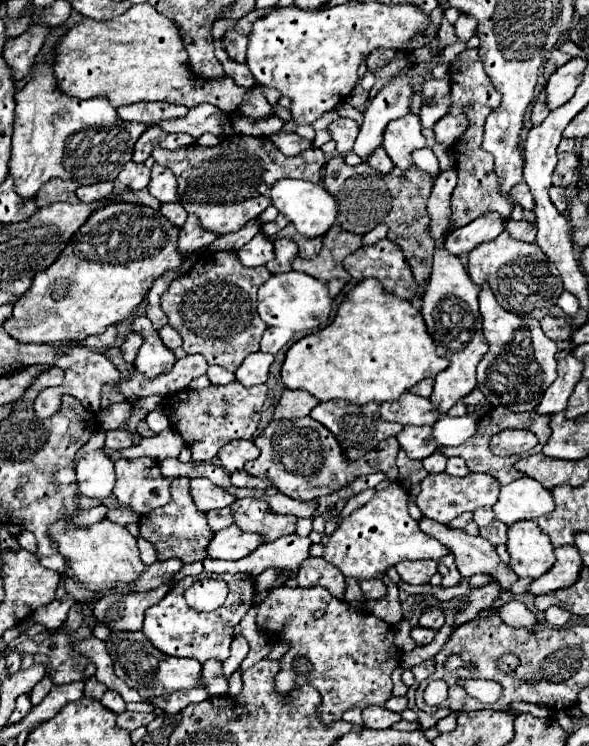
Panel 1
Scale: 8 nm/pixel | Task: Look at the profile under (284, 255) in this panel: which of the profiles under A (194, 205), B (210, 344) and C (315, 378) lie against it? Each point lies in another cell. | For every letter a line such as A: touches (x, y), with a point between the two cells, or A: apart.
A: apart
B: touches (268, 270)
C: apart

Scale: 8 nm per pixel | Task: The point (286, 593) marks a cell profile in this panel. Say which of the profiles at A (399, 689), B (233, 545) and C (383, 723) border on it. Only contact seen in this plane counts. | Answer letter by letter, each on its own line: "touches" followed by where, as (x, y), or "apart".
A: touches (391, 680)
B: apart
C: touches (373, 706)

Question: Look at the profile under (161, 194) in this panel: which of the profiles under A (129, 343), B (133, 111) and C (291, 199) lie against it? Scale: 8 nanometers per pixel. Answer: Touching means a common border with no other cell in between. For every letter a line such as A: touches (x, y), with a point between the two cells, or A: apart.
A: apart
B: apart
C: apart

